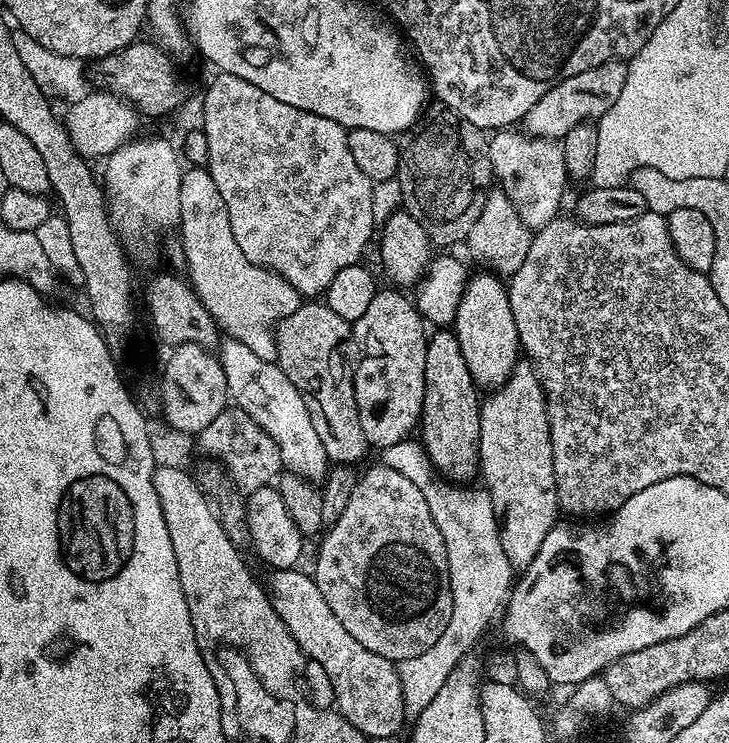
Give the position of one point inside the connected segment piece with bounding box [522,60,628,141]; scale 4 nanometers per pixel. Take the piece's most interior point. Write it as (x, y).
(582, 98)

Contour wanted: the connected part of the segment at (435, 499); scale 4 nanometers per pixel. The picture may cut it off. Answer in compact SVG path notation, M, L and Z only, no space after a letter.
M416 438L403 440L383 449L379 453L378 460L379 463L390 466L390 470L398 470L398 474L410 478L410 482L414 482L414 486L418 486L418 490L422 490L422 498L426 498L426 506L430 506L430 514L434 518L444 539L446 550L449 552L448 577L452 591L452 619L456 622L464 620L461 622L460 628L449 627L448 631L442 634L442 638L438 638L438 642L434 642L434 646L430 646L430 650L426 650L414 658L399 661L398 671L402 682L404 719L408 722L415 722L422 714L422 710L426 710L426 706L430 706L430 702L434 702L434 697L438 694L438 690L442 690L446 678L450 678L450 674L461 667L460 659L467 654L468 647L472 644L472 632L476 636L482 635L487 630L488 623L499 612L501 615L514 584L514 573L507 561L506 554L497 550L500 546L501 525L498 523L498 517L492 505L492 496L487 490L480 486L468 488L472 486L457 486L455 483L449 482L436 471L426 454L423 443Z

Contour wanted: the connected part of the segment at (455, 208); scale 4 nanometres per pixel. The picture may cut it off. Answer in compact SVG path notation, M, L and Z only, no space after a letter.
M436 106L429 124L417 123L399 137L398 143L400 161L395 179L400 180L400 196L404 199L403 211L418 218L418 226L426 230L433 245L456 244L459 240L461 243L467 237L470 226L474 226L474 218L482 214L482 206L494 184L485 129L474 126L474 122L466 122L457 112Z

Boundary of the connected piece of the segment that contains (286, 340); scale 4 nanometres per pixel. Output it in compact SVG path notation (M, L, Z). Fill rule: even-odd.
M324 302L301 303L294 314L284 317L274 328L276 363L305 400L306 410L329 461L336 463L337 460L340 464L352 464L370 452L358 418L352 378L349 369L344 369L344 360L340 357L340 343L347 341L349 336L349 321L338 318L338 314L334 314L334 310L330 310Z

